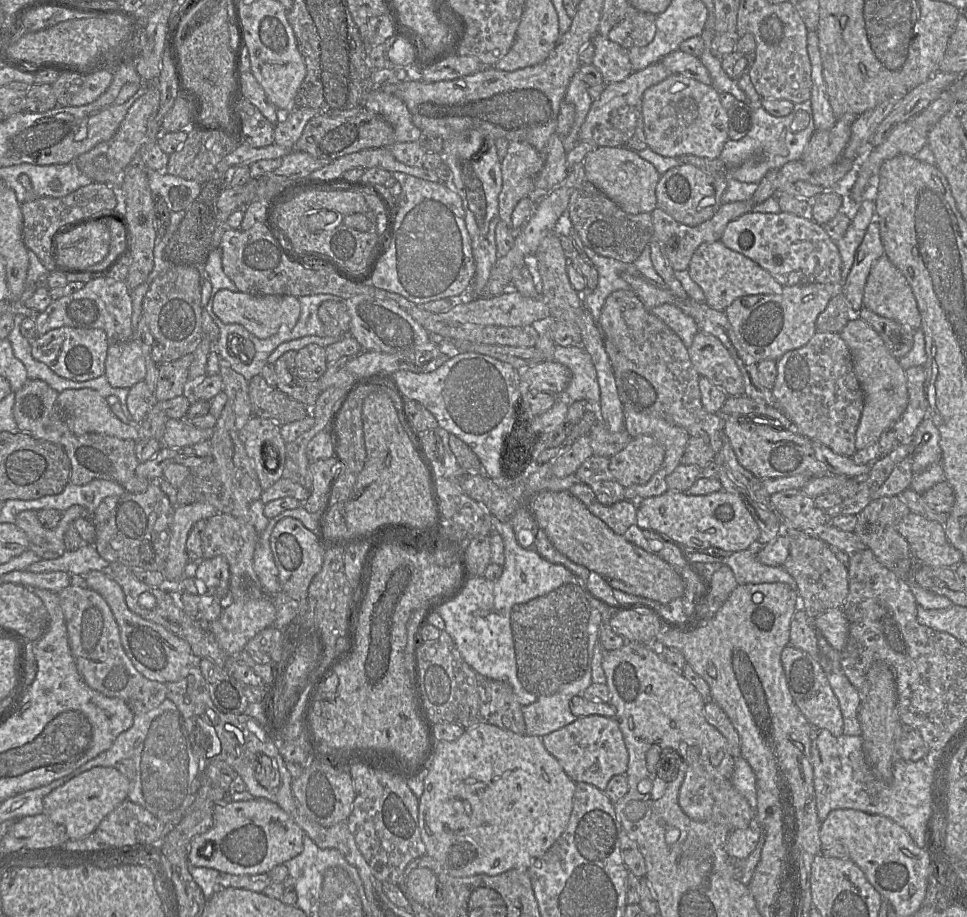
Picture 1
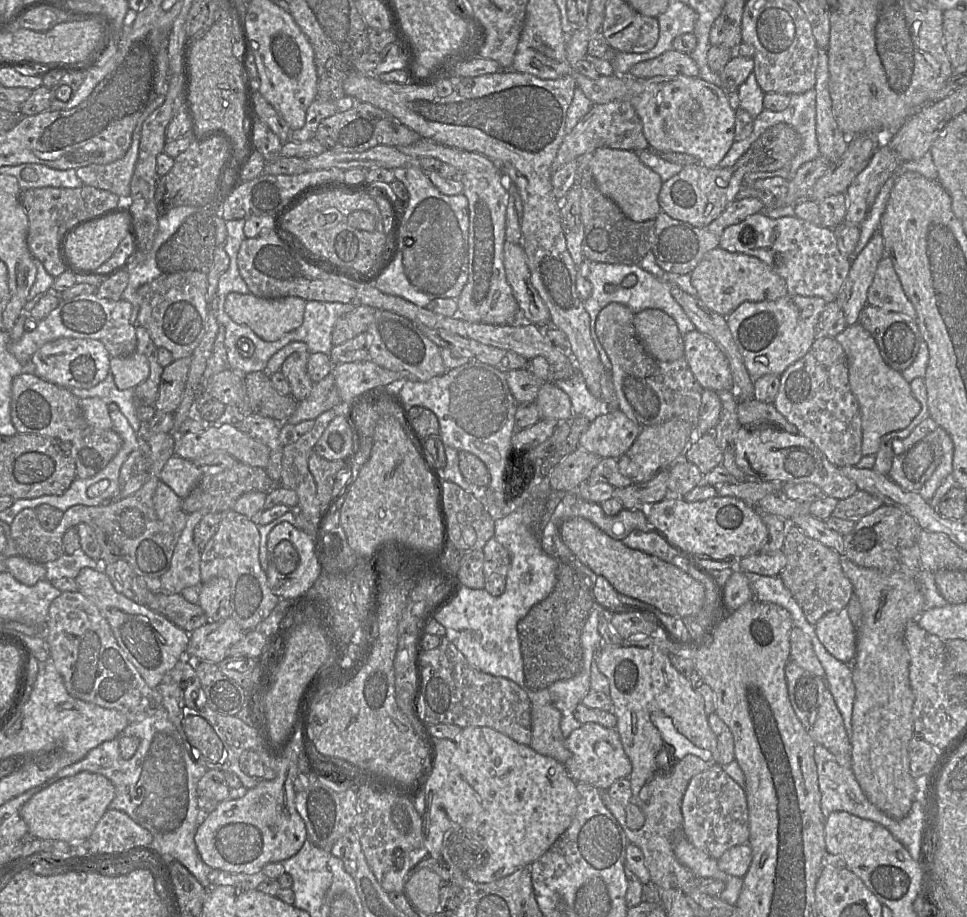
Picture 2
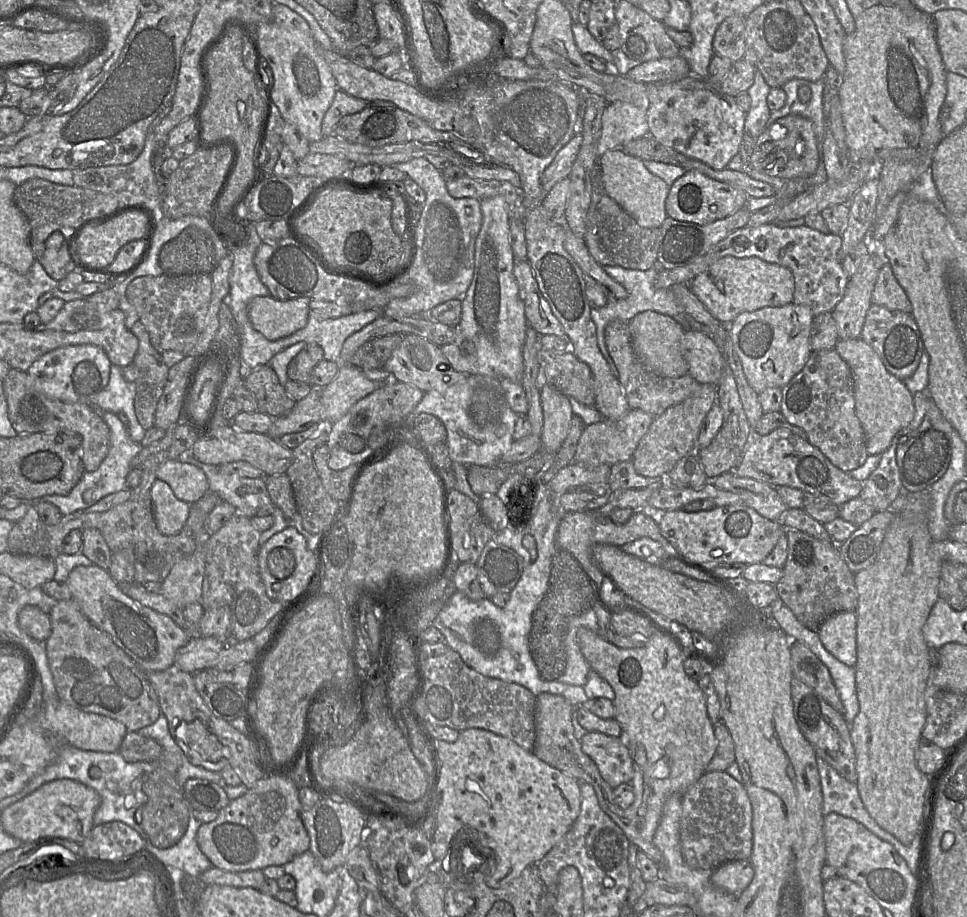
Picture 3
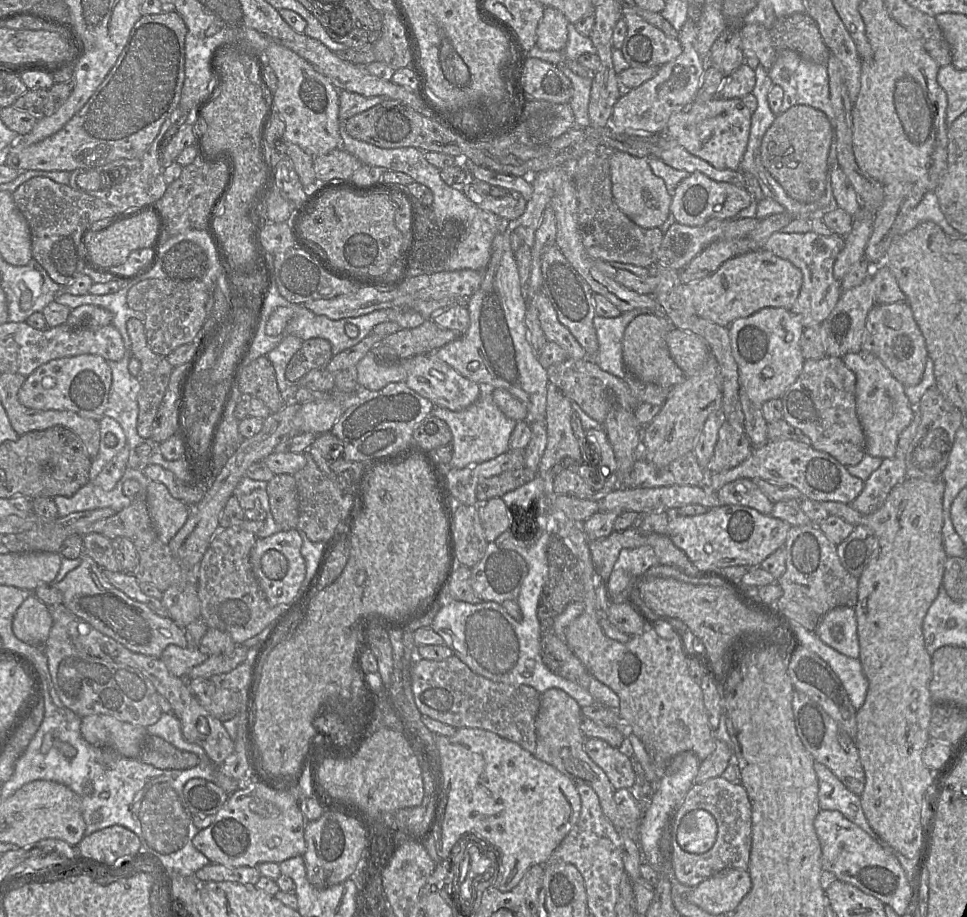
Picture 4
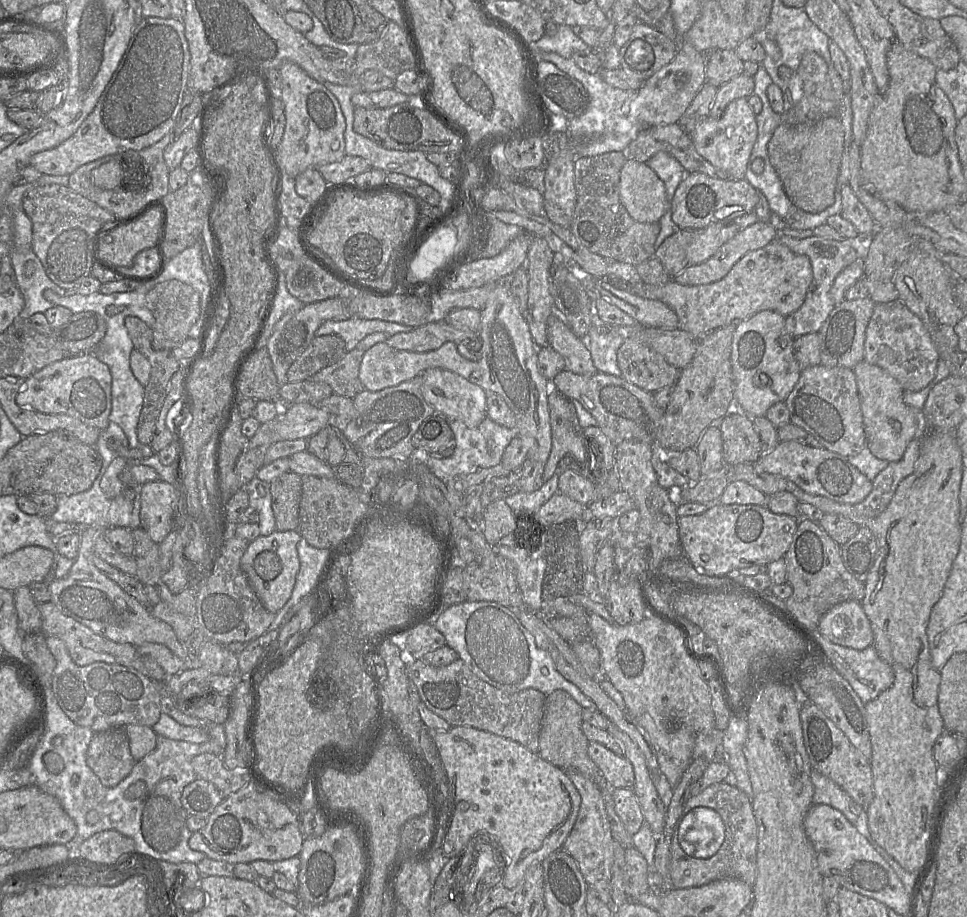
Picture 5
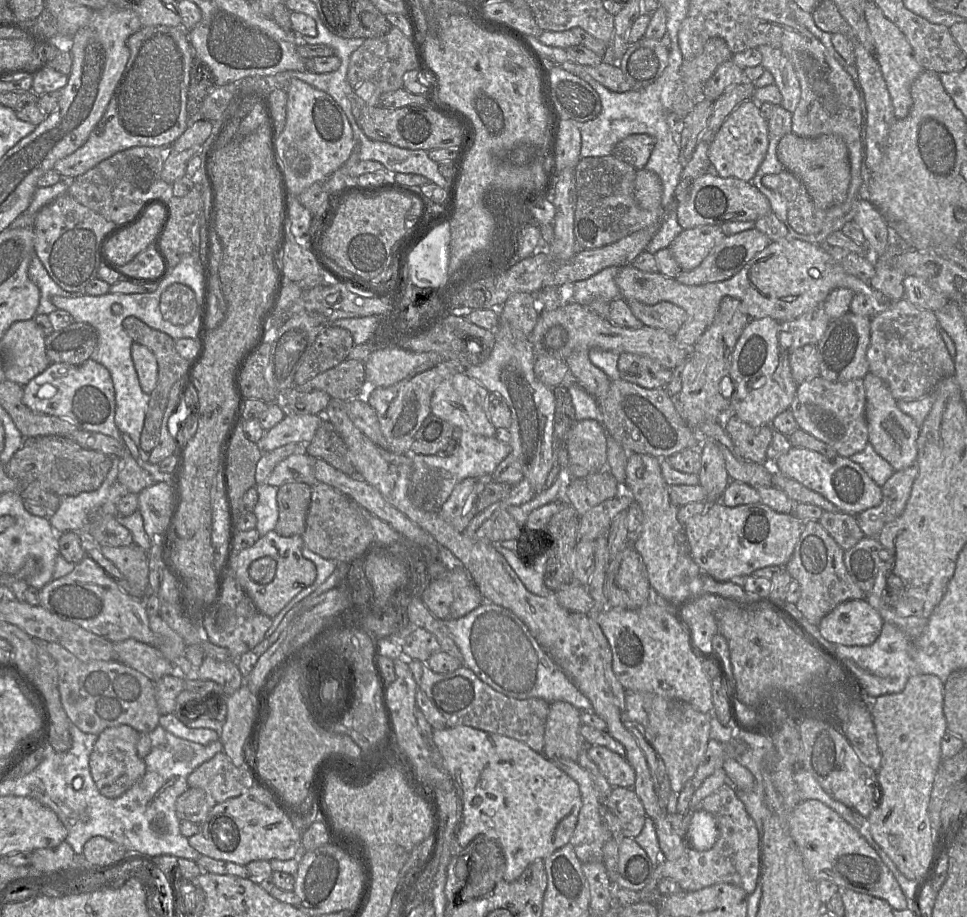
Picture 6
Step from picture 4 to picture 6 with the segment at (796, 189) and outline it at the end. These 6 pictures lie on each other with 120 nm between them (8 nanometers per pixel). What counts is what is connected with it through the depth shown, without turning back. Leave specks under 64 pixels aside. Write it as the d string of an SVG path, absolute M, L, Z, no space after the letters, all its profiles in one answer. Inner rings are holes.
M790 132L780 139L776 154L784 168L801 180L816 207L829 209L844 202L851 174L849 153L842 138L833 134L806 138Z

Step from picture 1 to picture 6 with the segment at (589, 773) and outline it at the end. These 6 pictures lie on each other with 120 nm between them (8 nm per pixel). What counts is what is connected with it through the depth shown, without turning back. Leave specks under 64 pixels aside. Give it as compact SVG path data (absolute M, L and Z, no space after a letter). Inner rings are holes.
M600 745L587 746L587 754L612 787L634 787L635 771L625 757Z

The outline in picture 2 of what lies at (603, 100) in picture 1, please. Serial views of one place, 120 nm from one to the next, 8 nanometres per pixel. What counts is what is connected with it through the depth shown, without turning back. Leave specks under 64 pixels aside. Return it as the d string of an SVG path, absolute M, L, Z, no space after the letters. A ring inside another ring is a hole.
M614 100L605 104L594 104L574 129L565 136L556 158L552 163L552 172L559 170L566 163L580 155L595 151L600 147L640 152L649 148L643 133L642 122L634 107L628 101Z

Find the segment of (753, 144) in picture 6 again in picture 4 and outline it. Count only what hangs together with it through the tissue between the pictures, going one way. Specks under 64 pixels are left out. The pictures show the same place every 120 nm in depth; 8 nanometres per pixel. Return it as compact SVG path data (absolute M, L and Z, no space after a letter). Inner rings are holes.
M716 96L708 101L695 99L687 108L670 116L665 134L717 169L740 170L749 140L751 114L739 98L721 99Z

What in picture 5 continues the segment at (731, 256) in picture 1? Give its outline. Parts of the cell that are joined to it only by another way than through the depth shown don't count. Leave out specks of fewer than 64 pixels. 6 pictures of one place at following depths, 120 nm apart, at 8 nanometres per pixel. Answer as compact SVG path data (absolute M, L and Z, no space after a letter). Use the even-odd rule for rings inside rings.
M775 239L763 248L748 252L719 281L702 285L684 285L674 279L670 279L663 285L651 285L641 281L631 286L632 291L630 292L666 303L677 314L679 328L688 332L695 339L700 339L713 330L748 319L761 311L772 310L785 317L789 316L802 306L812 279L813 270L810 259L806 255L794 253L778 239Z

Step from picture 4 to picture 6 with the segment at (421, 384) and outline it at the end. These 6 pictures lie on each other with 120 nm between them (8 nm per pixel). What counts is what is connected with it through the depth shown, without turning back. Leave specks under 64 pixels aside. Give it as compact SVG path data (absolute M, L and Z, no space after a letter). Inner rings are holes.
M463 371L456 372L453 376L441 382L434 390L431 401L431 413L451 425L457 430L485 436L497 436L498 431L488 418L489 391Z

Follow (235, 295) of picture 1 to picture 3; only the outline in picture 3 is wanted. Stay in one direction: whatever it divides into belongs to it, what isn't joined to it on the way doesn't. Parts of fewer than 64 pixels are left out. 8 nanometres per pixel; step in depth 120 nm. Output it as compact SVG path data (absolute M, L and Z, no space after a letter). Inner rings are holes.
M271 296L253 298L248 316L253 328L266 339L275 341L303 328L308 320L310 298L279 300Z

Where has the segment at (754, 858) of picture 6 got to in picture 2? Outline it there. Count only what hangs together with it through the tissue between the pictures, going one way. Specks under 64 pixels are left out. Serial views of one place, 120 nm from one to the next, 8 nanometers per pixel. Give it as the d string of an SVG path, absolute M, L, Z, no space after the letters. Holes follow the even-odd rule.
M718 764L691 778L682 798L681 812L682 834L694 847L716 860L729 848L749 841L749 814L744 787L739 786Z

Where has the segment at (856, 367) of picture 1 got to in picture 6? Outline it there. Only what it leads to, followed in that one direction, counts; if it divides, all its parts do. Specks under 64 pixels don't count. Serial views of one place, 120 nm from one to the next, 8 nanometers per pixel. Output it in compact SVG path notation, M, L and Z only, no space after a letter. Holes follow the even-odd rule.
M869 372L862 380L866 391L865 418L868 427L868 442L894 471L904 470L917 464L917 439L920 428L912 417L898 408L897 400L881 378Z

